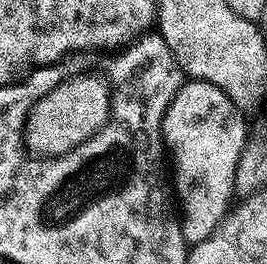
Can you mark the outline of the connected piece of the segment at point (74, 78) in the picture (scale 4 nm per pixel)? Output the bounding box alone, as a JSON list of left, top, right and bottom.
[24,73,112,159]

